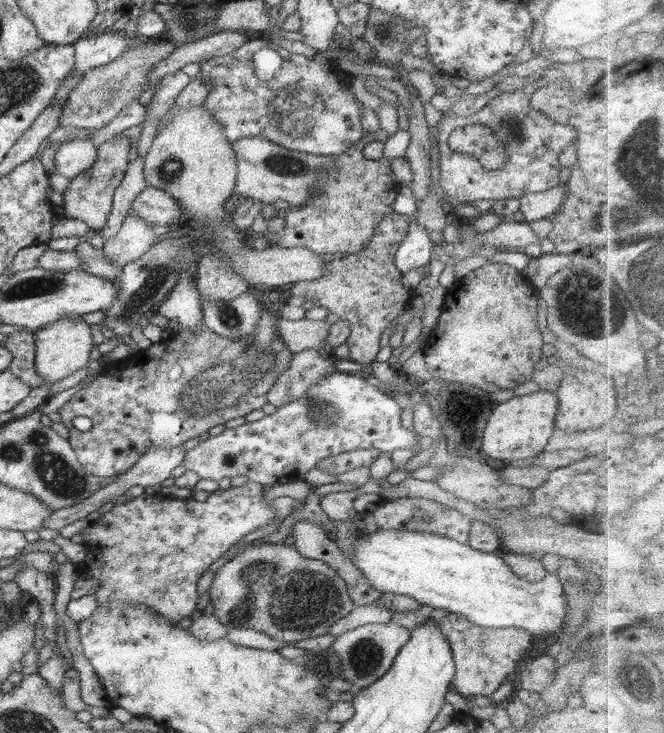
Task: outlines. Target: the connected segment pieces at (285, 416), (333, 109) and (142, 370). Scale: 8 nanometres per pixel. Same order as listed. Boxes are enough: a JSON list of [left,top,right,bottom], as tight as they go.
[[181,370,431,486],[199,40,365,157],[57,309,293,477]]

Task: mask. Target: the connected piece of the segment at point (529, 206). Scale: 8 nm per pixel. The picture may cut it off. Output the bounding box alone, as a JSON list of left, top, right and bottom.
[519,184,564,221]

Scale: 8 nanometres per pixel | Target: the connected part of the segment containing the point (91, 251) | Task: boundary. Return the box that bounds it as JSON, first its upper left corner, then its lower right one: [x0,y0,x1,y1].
[73,240,122,280]

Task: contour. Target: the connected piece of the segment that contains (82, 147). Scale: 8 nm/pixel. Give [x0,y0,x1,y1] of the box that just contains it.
[55,139,97,180]

